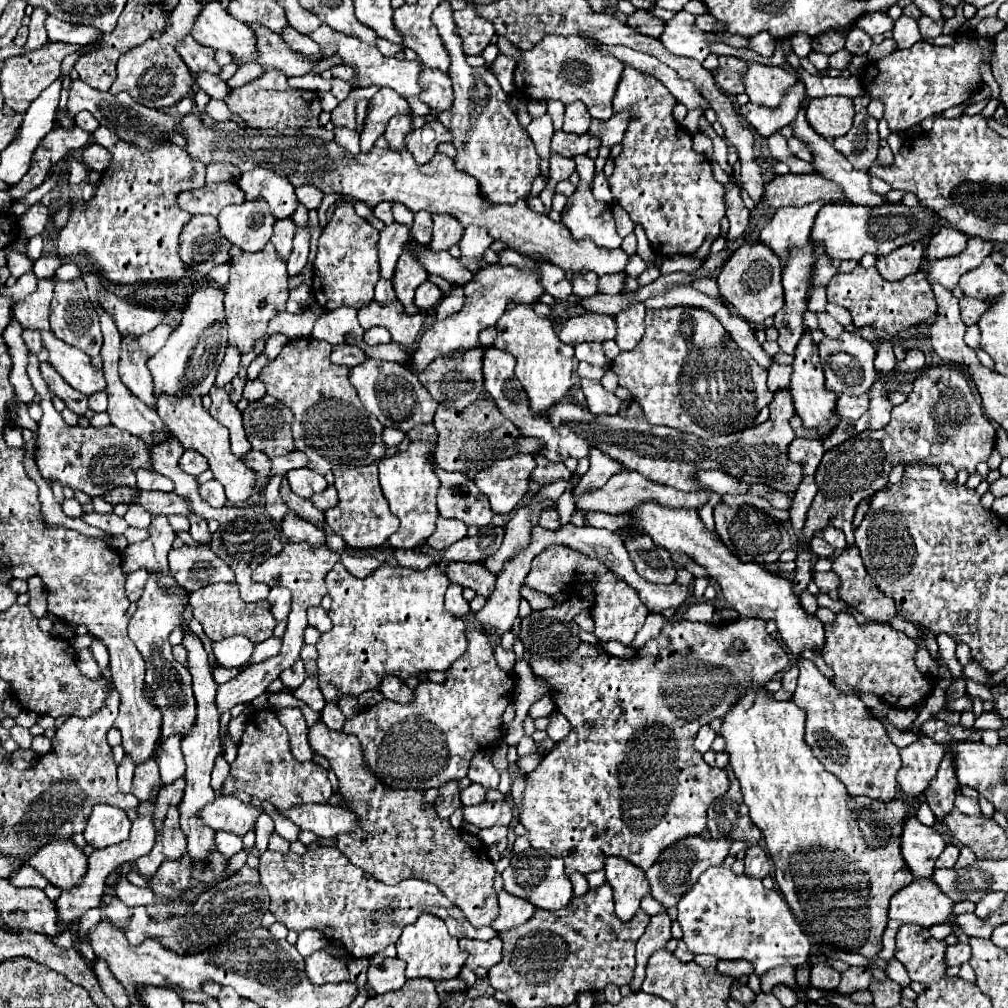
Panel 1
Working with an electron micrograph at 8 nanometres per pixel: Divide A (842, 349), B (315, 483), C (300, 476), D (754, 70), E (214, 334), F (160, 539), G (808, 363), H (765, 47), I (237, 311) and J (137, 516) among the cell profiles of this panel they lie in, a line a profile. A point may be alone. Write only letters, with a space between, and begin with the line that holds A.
A
B C
D
E
F
G
H
I
J

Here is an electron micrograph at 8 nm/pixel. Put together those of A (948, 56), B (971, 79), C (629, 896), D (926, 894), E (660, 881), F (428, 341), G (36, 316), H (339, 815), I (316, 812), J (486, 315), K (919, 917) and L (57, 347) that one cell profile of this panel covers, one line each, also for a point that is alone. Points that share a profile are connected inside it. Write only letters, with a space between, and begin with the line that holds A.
A B
C
D K
E
F J
G
H I
L

